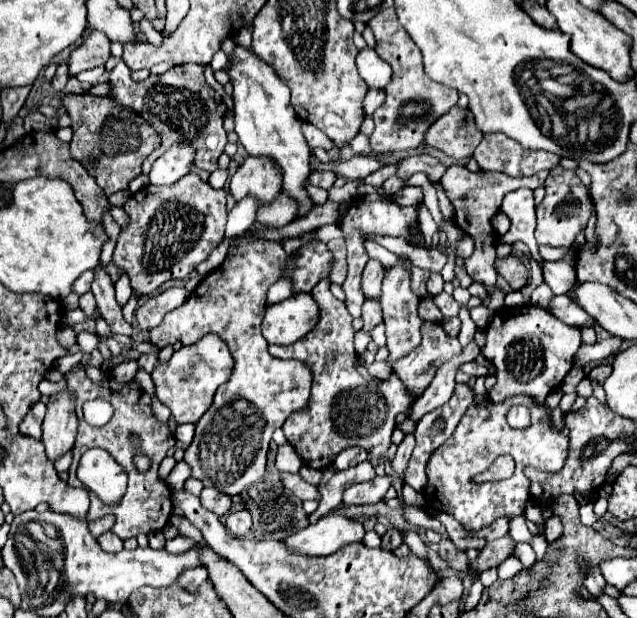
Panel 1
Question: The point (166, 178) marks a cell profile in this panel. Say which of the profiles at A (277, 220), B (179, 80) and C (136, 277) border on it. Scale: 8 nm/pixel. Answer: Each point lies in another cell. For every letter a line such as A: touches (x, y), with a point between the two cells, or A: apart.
A: apart
B: touches (187, 142)
C: touches (172, 184)

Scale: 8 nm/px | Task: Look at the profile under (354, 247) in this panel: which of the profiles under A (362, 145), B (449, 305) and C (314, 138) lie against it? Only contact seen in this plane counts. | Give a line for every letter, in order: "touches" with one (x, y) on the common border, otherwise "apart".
A: apart
B: apart
C: apart

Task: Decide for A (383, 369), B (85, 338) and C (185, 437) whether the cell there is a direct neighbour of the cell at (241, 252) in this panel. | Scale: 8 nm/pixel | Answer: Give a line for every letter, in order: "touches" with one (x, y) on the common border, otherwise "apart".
A: apart
B: apart
C: touches (193, 435)

